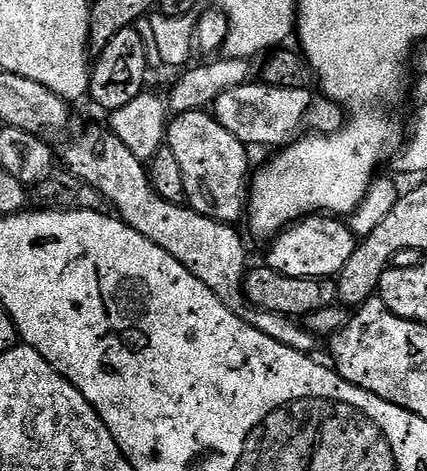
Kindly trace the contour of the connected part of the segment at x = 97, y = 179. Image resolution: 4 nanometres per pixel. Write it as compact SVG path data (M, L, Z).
M111 129L84 130L77 138L70 139L64 146L62 166L74 176L86 180L90 188L98 188L105 203L113 206L111 209L115 217L134 228L134 232L146 236L146 240L158 244L161 252L170 252L170 256L174 256L182 268L198 276L198 280L202 280L202 284L206 284L206 288L210 288L210 292L214 292L214 296L218 296L218 300L222 300L222 304L226 304L226 308L230 308L230 312L234 312L246 324L258 328L258 332L270 336L270 340L278 340L278 344L286 348L294 348L300 354L313 353L318 339L308 331L303 321L248 305L248 297L244 294L244 276L250 269L250 261L237 227L210 220L194 212L187 204L168 202L158 196L148 182L145 163L134 156Z

